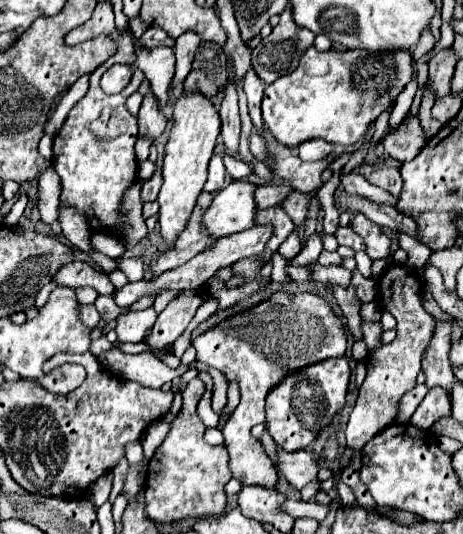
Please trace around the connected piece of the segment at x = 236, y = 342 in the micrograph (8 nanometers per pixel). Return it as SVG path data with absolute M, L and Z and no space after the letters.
M274 292L254 308L238 312L218 326L202 332L192 340L192 346L196 348L200 362L220 370L228 382L238 382L240 386L240 404L230 416L230 426L226 426L226 446L232 476L244 486L262 484L266 488L274 488L278 480L276 468L262 444L250 436L250 428L264 422L266 396L286 376L346 352L346 332L340 318L334 314L330 302L320 294Z

